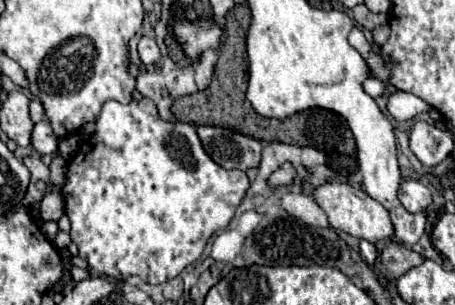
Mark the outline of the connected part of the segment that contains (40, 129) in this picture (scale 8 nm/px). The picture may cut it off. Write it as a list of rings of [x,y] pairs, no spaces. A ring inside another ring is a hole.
[[[42,119],[40,123],[34,125],[32,131],[32,147],[40,155],[52,155],[58,151],[58,137],[52,131],[52,125],[48,119]]]

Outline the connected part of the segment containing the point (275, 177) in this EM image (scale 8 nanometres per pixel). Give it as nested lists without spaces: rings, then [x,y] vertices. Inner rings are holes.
[[[284,163],[276,173],[272,173],[270,177],[270,183],[272,185],[286,185],[294,179],[294,167],[290,163]]]

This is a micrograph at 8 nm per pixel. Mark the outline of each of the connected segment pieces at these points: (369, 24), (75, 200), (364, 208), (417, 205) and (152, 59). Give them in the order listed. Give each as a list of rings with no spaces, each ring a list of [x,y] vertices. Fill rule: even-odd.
[[[360,4],[352,9],[354,11],[354,19],[358,21],[358,25],[372,31],[376,25],[384,25],[388,22],[388,15],[372,13],[366,5]]]
[[[144,97],[140,101],[130,101],[126,105],[116,103],[116,101],[108,101],[102,107],[100,117],[96,119],[96,131],[94,131],[92,139],[80,149],[80,165],[72,167],[72,163],[70,163],[70,169],[66,173],[66,181],[62,185],[62,197],[64,197],[66,215],[68,215],[70,225],[72,225],[72,231],[70,231],[72,241],[78,245],[80,257],[84,257],[96,273],[108,275],[108,277],[114,277],[114,279],[124,279],[124,281],[128,277],[138,275],[142,281],[158,285],[158,283],[164,283],[168,279],[174,279],[186,265],[194,263],[202,255],[202,251],[206,247],[206,241],[216,231],[228,227],[228,223],[232,221],[232,217],[234,217],[240,201],[244,199],[248,187],[250,187],[250,181],[248,181],[244,171],[226,171],[220,165],[212,163],[212,159],[208,159],[208,155],[204,153],[204,149],[200,145],[200,139],[196,135],[194,125],[188,125],[188,123],[180,123],[178,125],[174,121],[164,121],[158,115],[158,109],[156,109],[154,101]]]
[[[324,183],[312,191],[314,201],[322,207],[322,211],[328,215],[328,221],[334,229],[346,231],[358,239],[366,239],[370,243],[386,241],[392,235],[392,223],[388,217],[388,211],[374,201],[366,191],[356,189],[346,183]]]
[[[404,179],[398,191],[400,203],[410,211],[410,213],[424,213],[432,205],[432,193],[426,185],[414,179]]]
[[[142,37],[138,43],[138,53],[140,53],[140,61],[150,67],[160,59],[160,49],[156,45],[156,41],[152,37]]]

